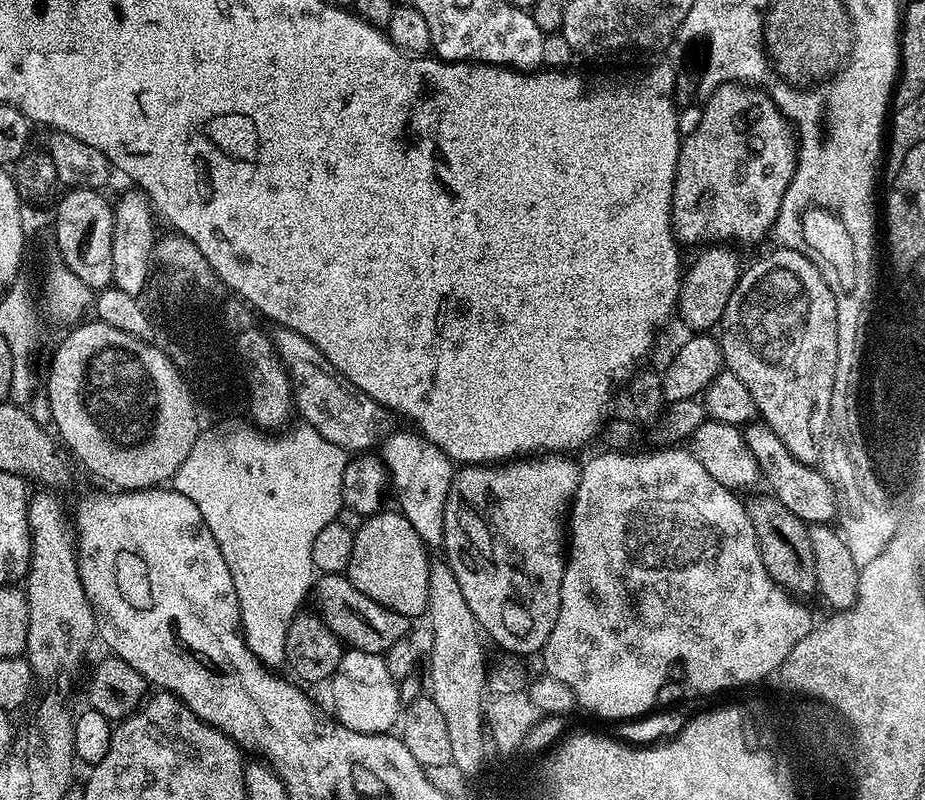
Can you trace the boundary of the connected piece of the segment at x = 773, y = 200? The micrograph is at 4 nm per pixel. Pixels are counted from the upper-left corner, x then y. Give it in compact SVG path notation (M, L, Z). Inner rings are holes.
M723 84L707 93L705 100L700 121L680 142L672 191L672 231L684 246L705 242L756 244L773 231L782 198L796 173L798 137L794 125L780 113L771 96L755 86Z

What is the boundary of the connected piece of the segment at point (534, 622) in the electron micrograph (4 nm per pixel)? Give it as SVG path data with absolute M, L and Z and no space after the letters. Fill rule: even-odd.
M544 454L539 458L517 458L503 466L489 466L486 464L470 464L461 467L452 477L452 492L448 495L448 506L444 511L444 543L443 549L448 550L446 561L452 568L462 593L466 596L474 618L486 633L487 639L493 640L500 648L513 652L513 657L528 656L531 652L539 653L544 643L550 638L554 630L554 622L558 622L558 610L562 598L562 578L566 563L566 525L570 520L572 502L576 499L578 482L580 481L579 463L572 461L568 454Z

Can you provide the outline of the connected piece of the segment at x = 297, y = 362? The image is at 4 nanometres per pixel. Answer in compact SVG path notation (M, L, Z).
M277 327L274 332L276 353L279 354L288 377L292 379L295 409L300 412L303 423L309 424L326 442L343 448L349 454L364 454L393 431L393 413L377 404L370 394L358 390L350 378L346 378L330 361L302 334L289 328Z

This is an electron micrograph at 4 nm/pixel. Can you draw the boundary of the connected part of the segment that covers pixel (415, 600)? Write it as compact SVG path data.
M379 510L360 520L360 529L357 527L354 532L353 554L346 575L366 598L374 598L382 607L409 618L423 617L430 602L429 549L403 512L386 511Z

